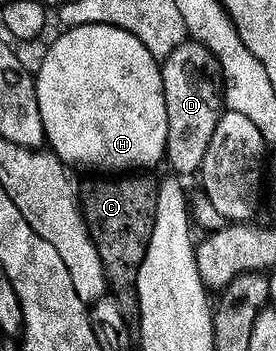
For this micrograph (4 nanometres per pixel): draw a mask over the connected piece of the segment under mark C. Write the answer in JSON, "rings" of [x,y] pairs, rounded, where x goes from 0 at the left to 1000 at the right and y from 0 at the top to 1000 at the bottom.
{"rings":[[[478,493],[460,501],[467,510],[348,504],[337,521],[312,524],[304,536],[293,530],[283,544],[290,604],[304,610],[304,638],[319,644],[326,675],[355,709],[355,732],[370,732],[391,829],[449,883],[449,912],[467,937],[507,917],[493,803],[514,732],[529,732],[529,698],[543,698],[565,604],[569,524],[514,501]]]}

